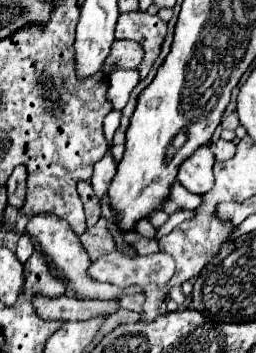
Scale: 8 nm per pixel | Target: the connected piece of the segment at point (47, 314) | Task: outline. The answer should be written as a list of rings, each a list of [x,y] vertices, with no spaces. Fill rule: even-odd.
[[[73,296],[35,298],[35,310],[45,320],[89,320],[95,316],[109,316],[117,312],[119,300],[79,300]]]

